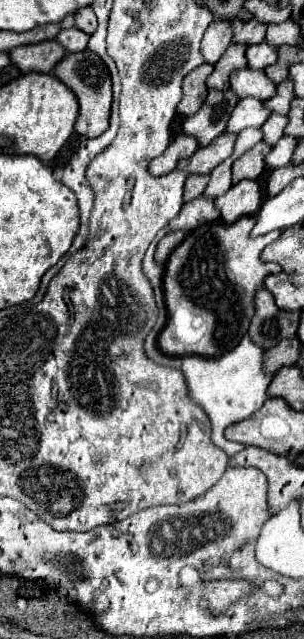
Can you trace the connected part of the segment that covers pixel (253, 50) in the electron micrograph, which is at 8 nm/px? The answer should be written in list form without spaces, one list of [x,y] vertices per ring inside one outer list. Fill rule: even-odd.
[[[268,42],[252,44],[252,46],[248,46],[248,50],[246,50],[246,58],[248,58],[248,66],[250,66],[250,68],[260,70],[260,68],[266,68],[266,66],[270,66],[270,64],[276,62],[276,58],[278,58],[278,48],[272,46],[272,44],[268,44]]]

